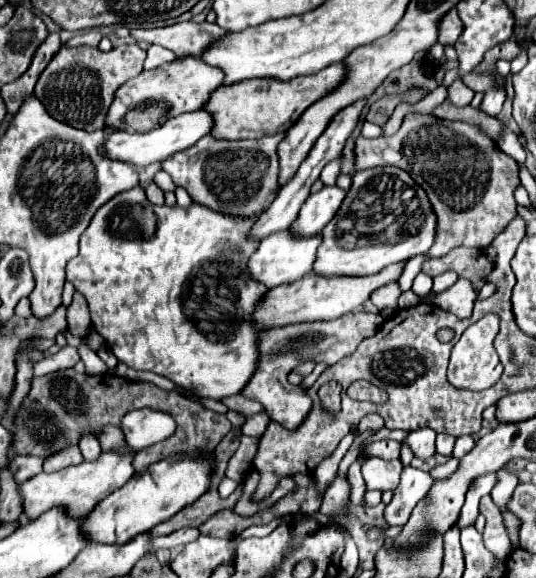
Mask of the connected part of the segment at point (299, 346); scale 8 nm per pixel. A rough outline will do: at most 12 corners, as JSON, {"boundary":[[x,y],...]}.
{"boundary":[[347,313],[269,329],[243,389],[271,421],[297,429],[307,387],[287,375],[305,361],[337,363],[383,317]]}

